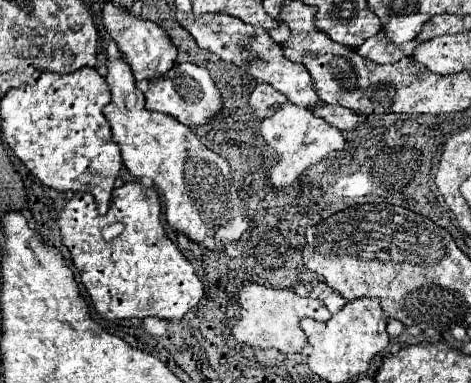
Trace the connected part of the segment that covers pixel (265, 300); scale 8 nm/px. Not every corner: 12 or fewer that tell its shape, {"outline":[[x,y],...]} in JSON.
{"outline":[[264,285],[240,289],[236,341],[298,353],[300,319],[332,313],[312,297]]}

